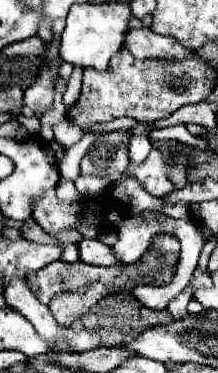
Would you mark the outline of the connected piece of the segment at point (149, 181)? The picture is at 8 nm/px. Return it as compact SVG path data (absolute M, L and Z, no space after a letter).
M151 150L151 154L141 164L129 164L121 178L117 178L113 186L125 182L127 178L135 178L151 196L163 198L175 190L175 184L169 180L169 164L163 160L159 150Z

